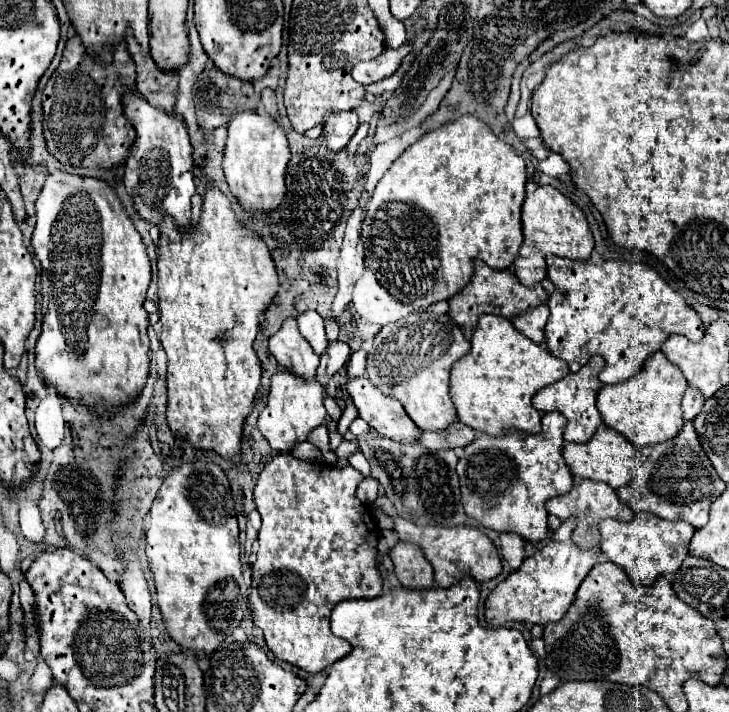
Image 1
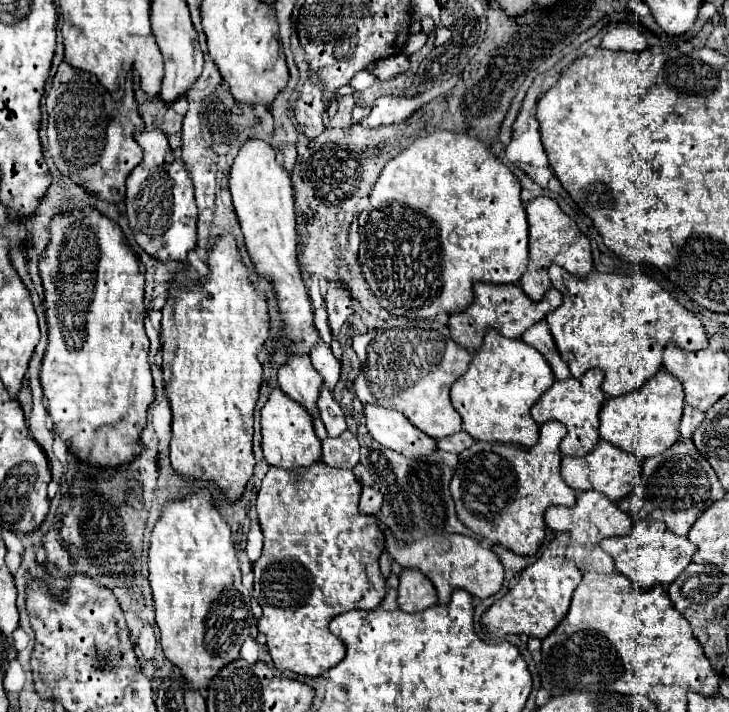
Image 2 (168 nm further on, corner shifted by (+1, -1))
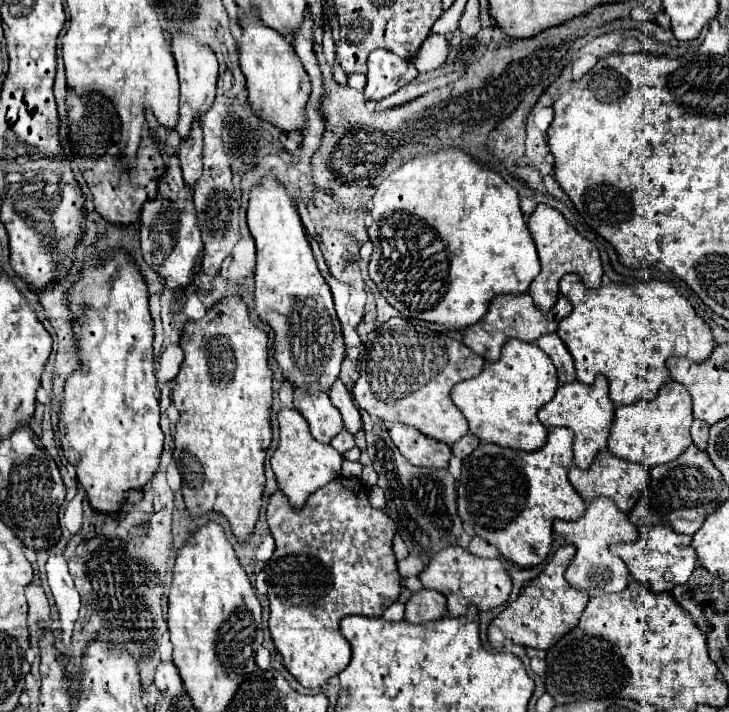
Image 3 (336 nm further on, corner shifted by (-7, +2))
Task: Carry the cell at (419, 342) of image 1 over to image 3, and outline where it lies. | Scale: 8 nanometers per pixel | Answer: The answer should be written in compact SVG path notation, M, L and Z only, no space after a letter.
M406 324L402 328L376 328L368 334L360 360L360 378L352 396L358 408L384 422L402 422L418 428L422 434L452 446L468 434L464 414L454 406L450 390L454 384L480 374L484 358L478 358L468 346L450 334L426 326Z

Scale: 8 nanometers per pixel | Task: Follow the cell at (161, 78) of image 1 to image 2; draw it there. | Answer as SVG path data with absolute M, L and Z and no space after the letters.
M132 73L132 81L134 81L134 93L136 93L136 103L138 103L138 111L140 117L146 123L146 129L160 129L164 131L164 135L170 141L170 147L174 151L178 151L182 147L182 121L184 115L188 111L188 103L186 97L176 99L172 105L166 105L162 99L146 99L144 91L140 89L140 79L138 73Z

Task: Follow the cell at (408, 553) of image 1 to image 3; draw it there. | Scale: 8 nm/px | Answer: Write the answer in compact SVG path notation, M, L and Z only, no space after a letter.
M422 588L412 594L412 598L406 602L406 620L408 622L428 622L434 618L446 616L446 598L444 594Z

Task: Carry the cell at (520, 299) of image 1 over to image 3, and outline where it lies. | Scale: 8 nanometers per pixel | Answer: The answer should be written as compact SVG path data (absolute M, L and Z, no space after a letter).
M524 292L524 294L500 294L500 296L492 298L484 318L478 320L474 326L468 326L464 330L464 338L462 340L478 356L482 356L488 362L494 362L494 360L500 358L502 344L506 340L510 340L510 338L518 338L518 340L524 340L524 342L534 342L542 334L554 332L558 322L560 322L560 318L568 314L568 306L570 306L570 302L564 296L560 296L558 302L556 302L556 316L554 316L554 310L546 312L546 314L542 310L538 310L528 292Z

